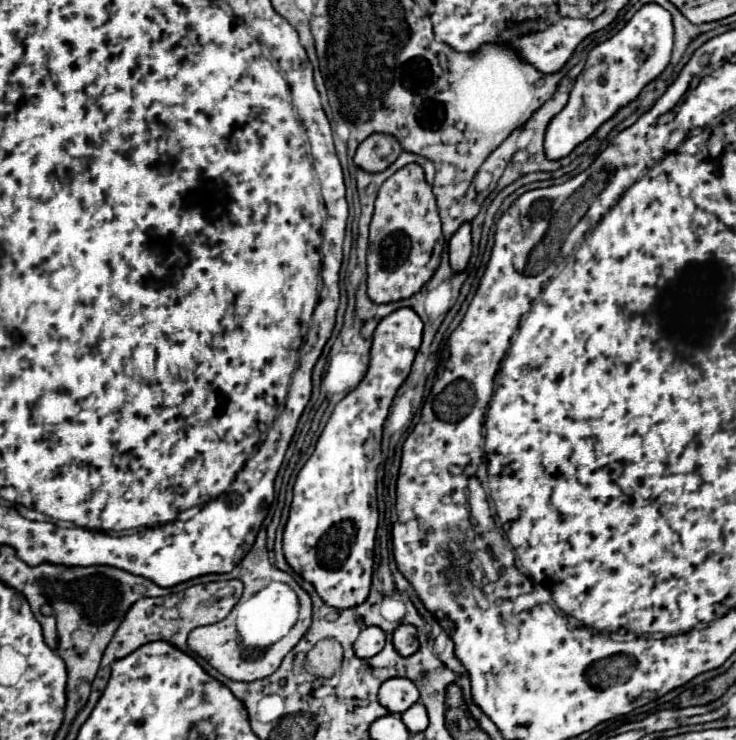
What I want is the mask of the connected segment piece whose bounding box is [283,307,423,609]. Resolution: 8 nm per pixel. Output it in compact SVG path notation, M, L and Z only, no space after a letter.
M397 309L387 319L379 323L373 335L371 345L371 359L369 369L363 377L363 381L349 391L333 409L313 455L303 465L303 469L297 475L295 487L293 487L293 503L289 511L289 521L285 525L283 533L283 551L287 563L293 567L295 573L299 573L305 581L313 583L319 597L337 609L347 609L361 605L371 587L371 573L373 573L373 549L375 549L375 531L377 531L377 497L375 497L375 475L377 467L381 463L381 433L383 433L383 421L389 413L391 401L401 387L401 383L407 379L413 359L419 351L423 339L423 321L421 317L409 309Z

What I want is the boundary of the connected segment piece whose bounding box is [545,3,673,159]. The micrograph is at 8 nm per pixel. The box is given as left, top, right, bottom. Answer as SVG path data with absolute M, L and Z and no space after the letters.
M657 3L643 5L633 19L611 39L599 43L589 51L587 63L577 77L569 103L557 113L545 135L545 153L549 159L567 157L579 143L589 139L617 109L633 101L647 83L651 83L669 65L673 49L673 23L671 13Z

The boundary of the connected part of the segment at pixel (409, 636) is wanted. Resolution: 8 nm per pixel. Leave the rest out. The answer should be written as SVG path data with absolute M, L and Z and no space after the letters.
M401 623L395 633L393 633L393 645L397 649L399 655L409 657L419 649L419 641L417 641L417 627L413 625L405 625Z

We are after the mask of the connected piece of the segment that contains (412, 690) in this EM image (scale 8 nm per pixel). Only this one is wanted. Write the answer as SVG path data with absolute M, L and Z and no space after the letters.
M387 679L379 689L379 701L389 713L405 713L413 703L419 701L419 689L411 679Z

